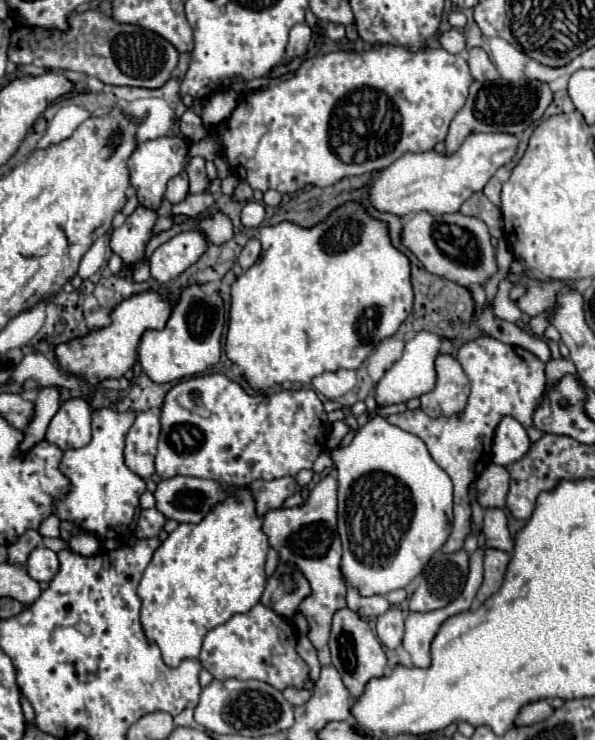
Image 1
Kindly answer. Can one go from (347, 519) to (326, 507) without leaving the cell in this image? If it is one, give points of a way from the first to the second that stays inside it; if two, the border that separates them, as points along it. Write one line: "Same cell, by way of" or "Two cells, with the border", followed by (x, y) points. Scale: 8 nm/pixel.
Two cells, with the border (335, 475), (339, 485), (337, 492), (337, 530), (343, 545), (341, 568), (343, 569), (344, 579), (349, 586)

